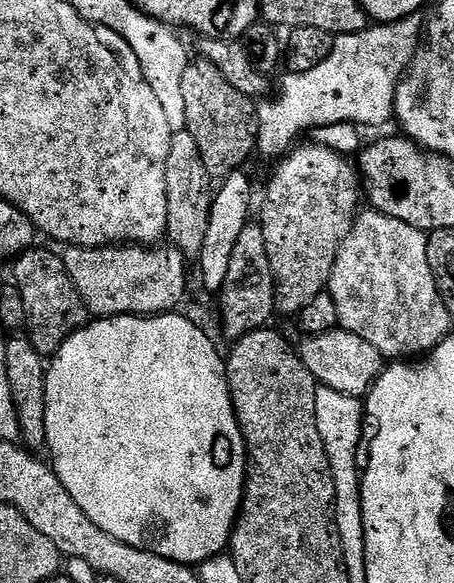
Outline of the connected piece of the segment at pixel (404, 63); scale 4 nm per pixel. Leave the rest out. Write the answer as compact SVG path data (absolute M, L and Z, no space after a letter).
M403 21L371 25L361 33L336 36L332 51L322 64L307 73L288 72L279 95L262 100L256 106L258 154L272 161L280 160L289 153L297 137L303 137L314 128L355 124L367 129L391 123L397 87L416 60L421 44L420 36L406 26L408 24Z

